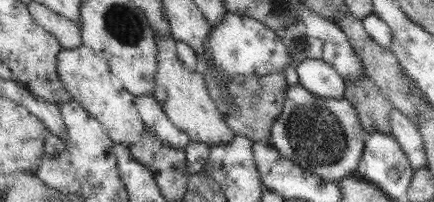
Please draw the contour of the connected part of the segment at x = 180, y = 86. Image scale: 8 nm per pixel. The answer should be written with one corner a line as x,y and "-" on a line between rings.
171,33
166,35
155,34
157,44
157,73
153,96
164,110
172,124
185,132
192,141
204,142
208,145
220,145
230,142
235,134
226,124
223,114
217,109
216,104
206,88
206,81
199,70
190,71
177,57
177,41

